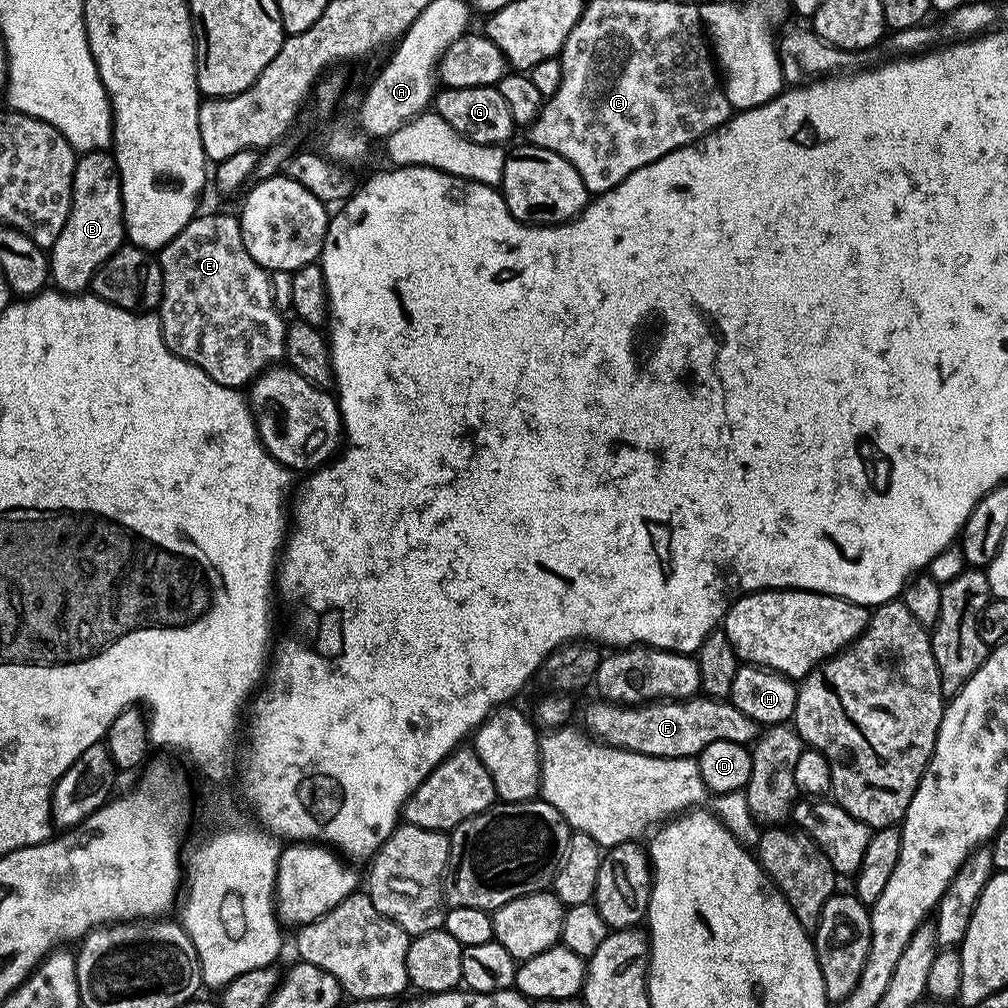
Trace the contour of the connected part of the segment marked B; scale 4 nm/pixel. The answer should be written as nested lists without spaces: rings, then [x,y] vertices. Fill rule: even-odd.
[[[108,150],[85,152],[76,161],[72,183],[72,209],[66,218],[66,226],[62,226],[62,234],[58,234],[58,242],[54,242],[48,256],[51,283],[62,292],[83,293],[91,285],[92,275],[102,266],[102,262],[106,262],[106,258],[114,255],[119,248],[125,247],[125,244],[124,203],[115,155]]]

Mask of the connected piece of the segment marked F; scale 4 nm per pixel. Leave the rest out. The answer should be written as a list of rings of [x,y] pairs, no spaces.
[[[697,694],[686,700],[666,700],[663,702],[649,702],[629,706],[626,704],[612,704],[609,700],[593,699],[593,704],[584,708],[583,727],[602,744],[609,744],[615,748],[625,748],[638,754],[650,754],[658,758],[693,758],[699,756],[710,742],[738,742],[751,745],[760,735],[761,725],[754,722],[754,718],[746,718],[742,710],[738,710],[728,700],[713,700],[711,696]]]

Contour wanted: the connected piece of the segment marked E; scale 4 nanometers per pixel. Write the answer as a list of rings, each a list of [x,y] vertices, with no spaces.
[[[197,215],[173,238],[166,247],[159,249],[158,259],[162,270],[162,298],[158,315],[160,318],[160,329],[164,335],[164,341],[170,351],[178,358],[198,366],[210,378],[214,378],[216,384],[221,384],[227,388],[244,390],[251,385],[265,370],[279,365],[284,360],[284,339],[288,324],[280,317],[281,309],[275,302],[272,292],[272,278],[267,268],[258,266],[254,258],[250,258],[250,250],[246,250],[246,242],[242,242],[242,230],[239,219],[232,216],[203,216]]]

